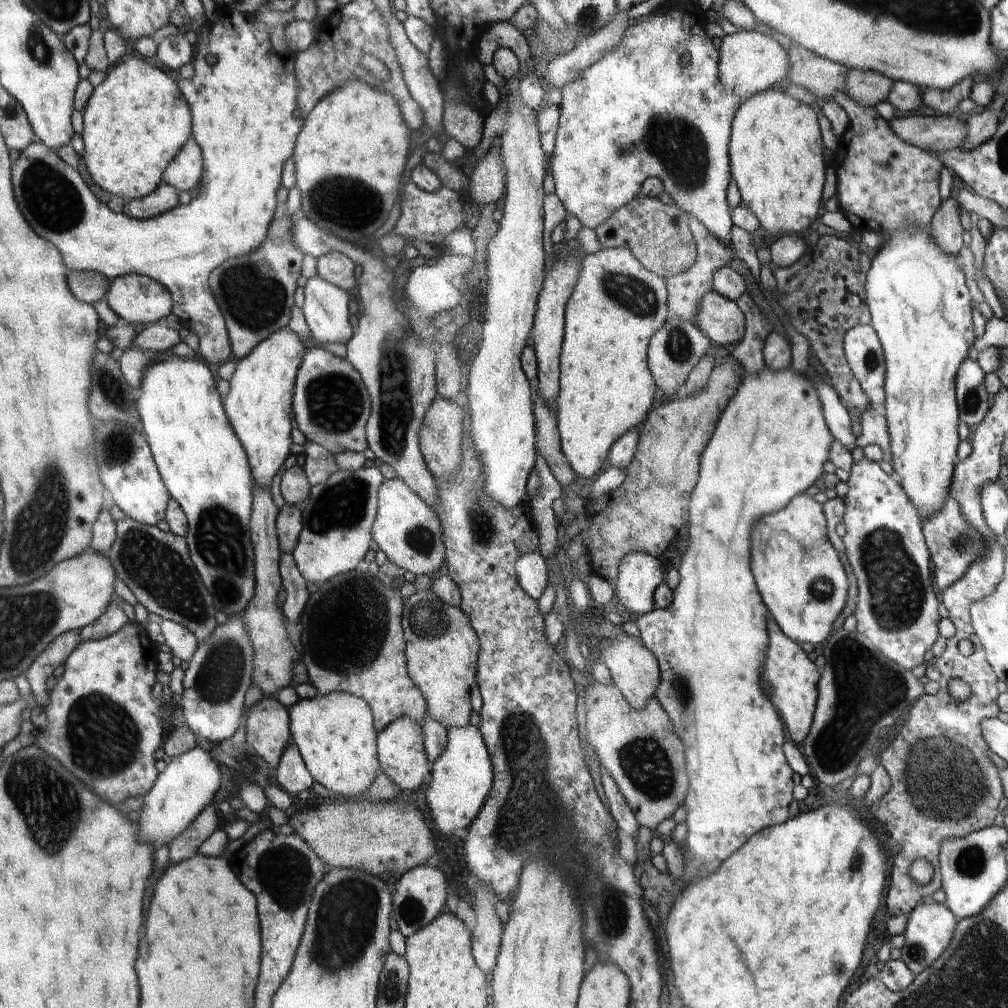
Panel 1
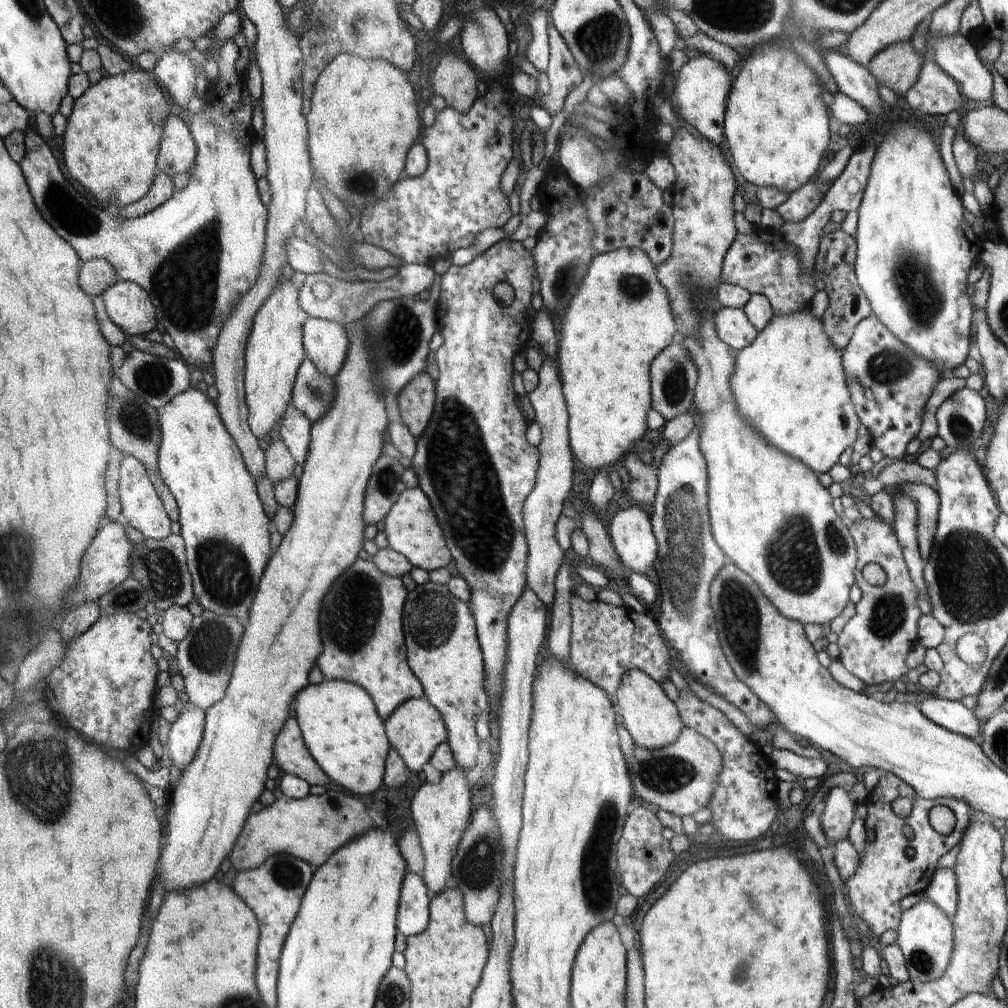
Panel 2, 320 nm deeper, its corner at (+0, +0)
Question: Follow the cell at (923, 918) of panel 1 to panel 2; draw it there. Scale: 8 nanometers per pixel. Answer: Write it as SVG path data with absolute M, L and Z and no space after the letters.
M920 901L905 910L902 922L897 928L896 943L908 961L910 982L924 984L940 980L945 974L952 960L952 946L955 946L952 923L946 918L946 912L931 901Z

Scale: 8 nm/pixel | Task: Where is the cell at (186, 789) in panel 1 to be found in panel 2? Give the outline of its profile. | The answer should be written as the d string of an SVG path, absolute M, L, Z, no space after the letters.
M181 698L179 715L170 726L167 752L173 765L169 766L169 781L173 787L178 784L181 772L193 762L204 738L204 712L186 698Z

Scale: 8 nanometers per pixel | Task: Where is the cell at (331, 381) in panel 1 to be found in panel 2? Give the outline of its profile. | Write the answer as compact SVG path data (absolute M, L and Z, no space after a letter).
M307 356L297 372L291 405L304 413L311 424L314 424L333 405L336 387L335 380L322 374Z

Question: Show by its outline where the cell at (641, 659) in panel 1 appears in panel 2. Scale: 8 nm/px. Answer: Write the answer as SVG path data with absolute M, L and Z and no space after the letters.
M635 669L623 677L622 688L613 694L622 715L622 726L628 730L636 747L654 751L676 743L683 728L681 713L677 705L669 699L669 695L660 683L648 676L644 671Z

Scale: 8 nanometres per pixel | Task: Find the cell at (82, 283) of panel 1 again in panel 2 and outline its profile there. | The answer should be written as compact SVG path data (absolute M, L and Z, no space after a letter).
M88 259L80 270L80 285L91 297L102 294L119 280L116 269L104 259Z

